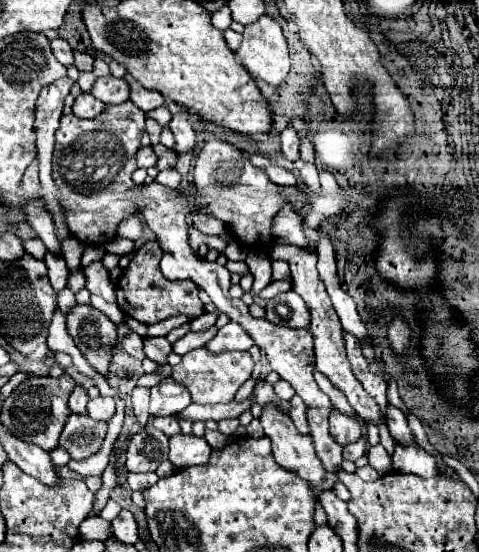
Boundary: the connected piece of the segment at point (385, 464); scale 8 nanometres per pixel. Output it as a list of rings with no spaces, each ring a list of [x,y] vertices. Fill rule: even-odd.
[[[383,445],[369,447],[367,457],[369,457],[369,465],[371,465],[379,475],[385,475],[385,473],[393,471],[393,461],[391,461],[389,453],[383,449]]]

